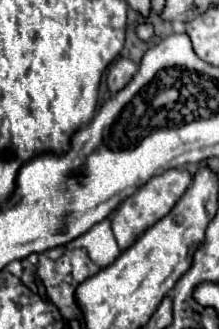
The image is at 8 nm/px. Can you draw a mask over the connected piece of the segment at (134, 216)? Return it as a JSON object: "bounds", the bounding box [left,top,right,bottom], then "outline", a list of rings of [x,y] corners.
{"bounds":[112,169,192,251],"outline":[[[168,169],[162,175],[150,179],[144,187],[140,187],[134,195],[130,195],[118,209],[116,217],[112,219],[112,231],[114,237],[118,241],[118,247],[124,251],[126,247],[130,247],[148,227],[152,227],[158,219],[162,219],[172,207],[174,203],[182,197],[182,193],[188,189],[188,185],[192,183],[192,175],[188,173],[188,169]]]}

